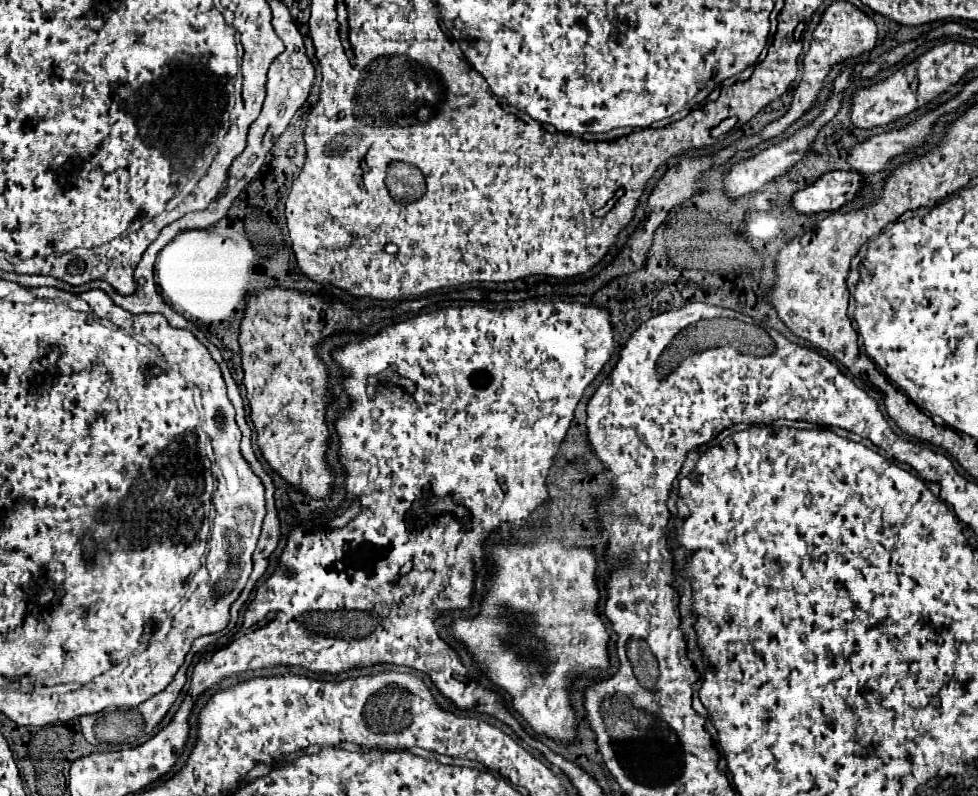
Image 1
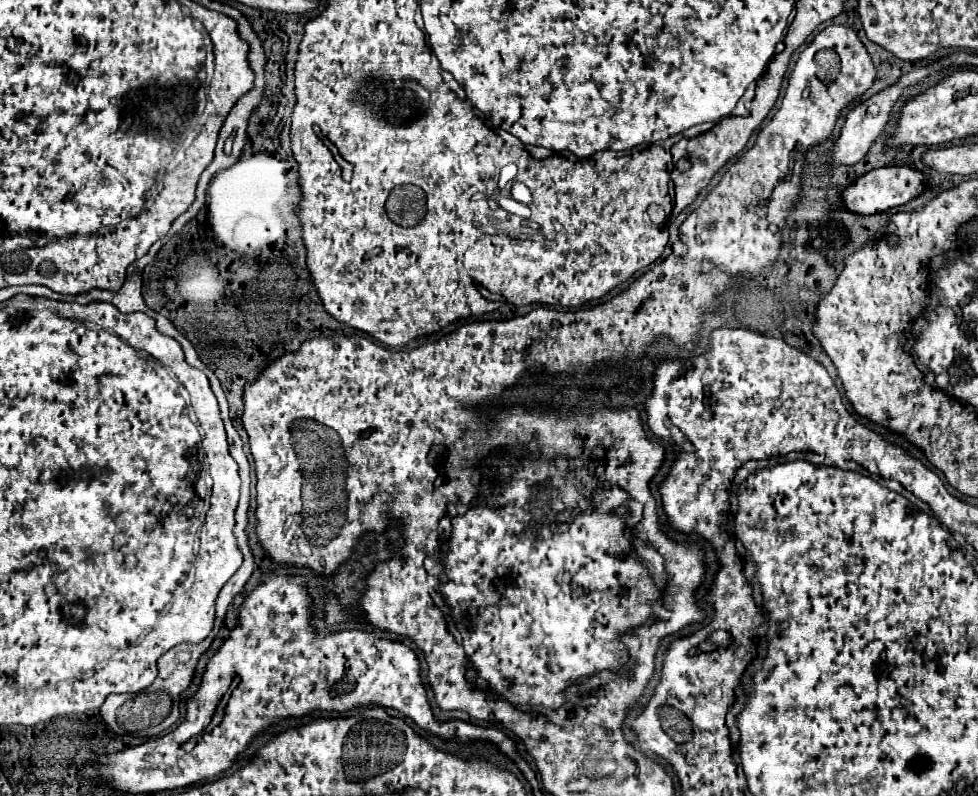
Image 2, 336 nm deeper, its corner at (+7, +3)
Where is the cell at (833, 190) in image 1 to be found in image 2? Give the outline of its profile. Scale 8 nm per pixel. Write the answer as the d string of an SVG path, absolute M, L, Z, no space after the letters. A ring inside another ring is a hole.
M883 167L883 169L873 169L855 179L849 187L843 189L841 197L847 211L855 215L873 215L911 201L923 191L923 187L925 187L925 175L921 175L919 171L913 171L909 167Z

